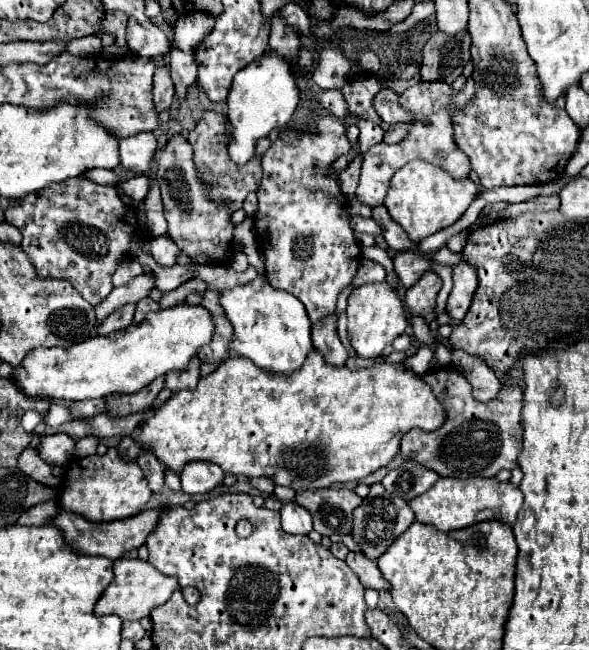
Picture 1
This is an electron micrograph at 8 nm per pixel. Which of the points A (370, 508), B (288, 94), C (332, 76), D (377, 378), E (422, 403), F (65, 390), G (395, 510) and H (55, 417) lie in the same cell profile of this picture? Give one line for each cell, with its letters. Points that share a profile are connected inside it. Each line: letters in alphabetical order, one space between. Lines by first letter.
A G
B
C
D E
F
H

